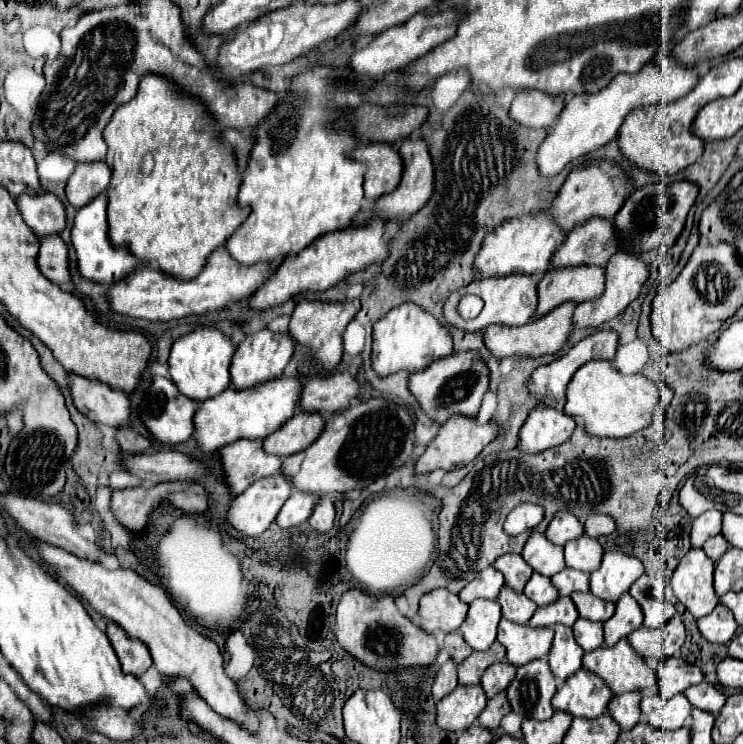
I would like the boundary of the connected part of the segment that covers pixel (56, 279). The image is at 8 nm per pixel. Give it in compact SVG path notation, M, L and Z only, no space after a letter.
M48 234L40 238L40 250L36 256L40 272L54 284L70 282L68 274L68 248L58 234Z

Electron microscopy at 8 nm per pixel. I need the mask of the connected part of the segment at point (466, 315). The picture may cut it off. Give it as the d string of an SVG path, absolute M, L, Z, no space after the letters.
M465 295L460 298L458 302L458 314L464 318L464 320L470 320L470 318L476 318L482 311L484 306L483 301L476 295Z

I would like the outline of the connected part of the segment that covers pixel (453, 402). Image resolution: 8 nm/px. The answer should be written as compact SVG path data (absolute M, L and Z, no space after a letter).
M456 352L438 362L432 362L428 368L410 374L408 390L420 404L422 412L436 424L444 424L446 418L454 414L476 416L482 396L488 390L488 368L478 358L476 352Z

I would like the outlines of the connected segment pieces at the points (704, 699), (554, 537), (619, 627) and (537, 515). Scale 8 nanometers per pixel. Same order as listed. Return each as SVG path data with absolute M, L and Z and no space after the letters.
M700 682L696 686L690 686L684 696L688 698L688 702L698 708L698 710L704 710L704 712L710 712L710 714L718 714L726 702L726 696L722 692L718 692L714 686L710 686L708 682Z
M570 512L556 514L556 518L550 522L546 530L546 538L550 538L550 542L554 542L556 546L566 546L566 542L576 540L582 534L584 534L584 526Z
M626 592L616 602L616 612L610 620L604 622L604 644L614 646L618 640L626 638L632 630L642 626L642 610Z
M536 504L516 506L504 522L504 532L508 536L518 536L522 532L532 532L542 522L542 518L544 518L542 506L536 506Z

